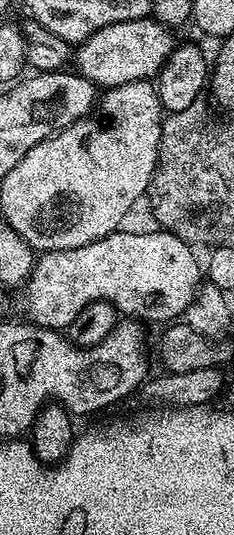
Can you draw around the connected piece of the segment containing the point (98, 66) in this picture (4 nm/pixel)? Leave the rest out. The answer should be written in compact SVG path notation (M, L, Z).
M152 16L126 20L102 28L75 47L75 73L90 80L97 88L155 79L166 59L172 55L174 49L172 34L173 31L169 27Z

